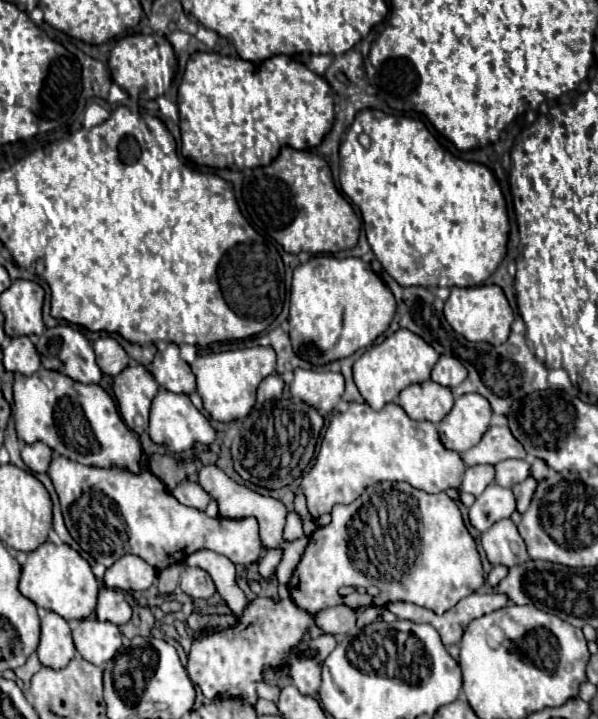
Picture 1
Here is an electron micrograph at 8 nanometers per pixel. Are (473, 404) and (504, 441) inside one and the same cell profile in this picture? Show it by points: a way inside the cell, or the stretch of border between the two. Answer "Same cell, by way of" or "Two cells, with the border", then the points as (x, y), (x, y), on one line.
Two cells, with the border (462, 454), (481, 441), (481, 437), (493, 422)

